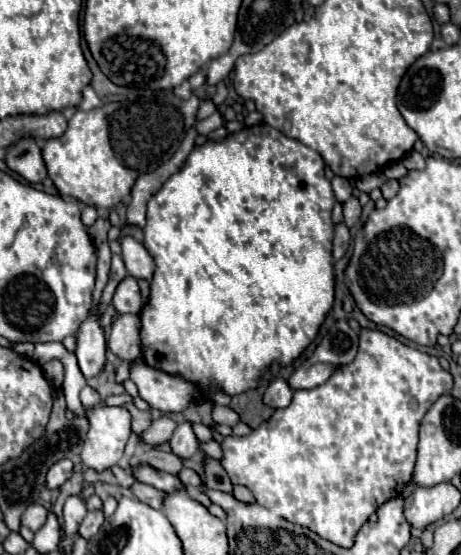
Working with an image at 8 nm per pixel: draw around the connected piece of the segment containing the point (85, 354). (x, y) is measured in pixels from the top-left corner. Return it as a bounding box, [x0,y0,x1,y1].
[77,315,105,379]

